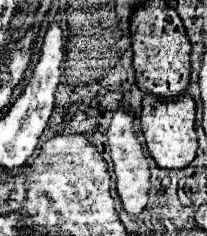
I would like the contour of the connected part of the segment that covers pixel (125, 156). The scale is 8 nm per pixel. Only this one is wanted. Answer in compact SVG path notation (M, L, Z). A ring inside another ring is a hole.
M116 109L112 117L112 125L108 129L108 145L110 145L110 157L114 161L114 171L118 177L118 195L122 199L122 207L130 215L140 215L142 209L148 203L148 189L150 189L150 171L146 157L142 153L142 145L138 143L134 131L132 131L132 117L124 109Z

